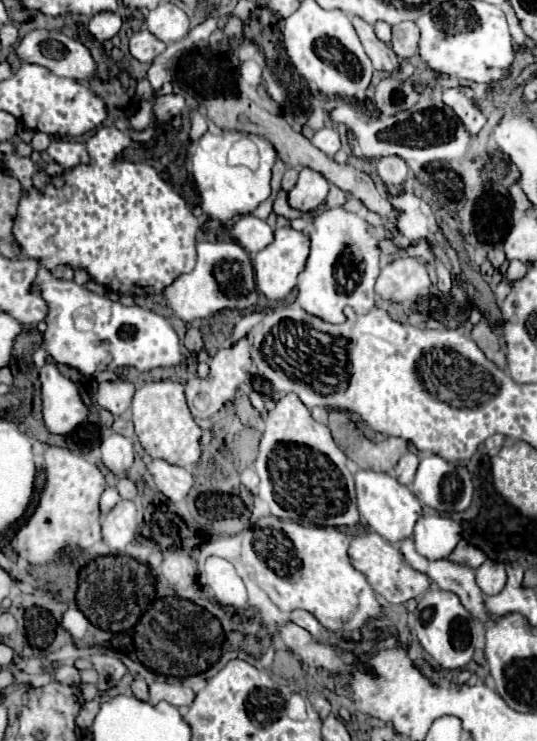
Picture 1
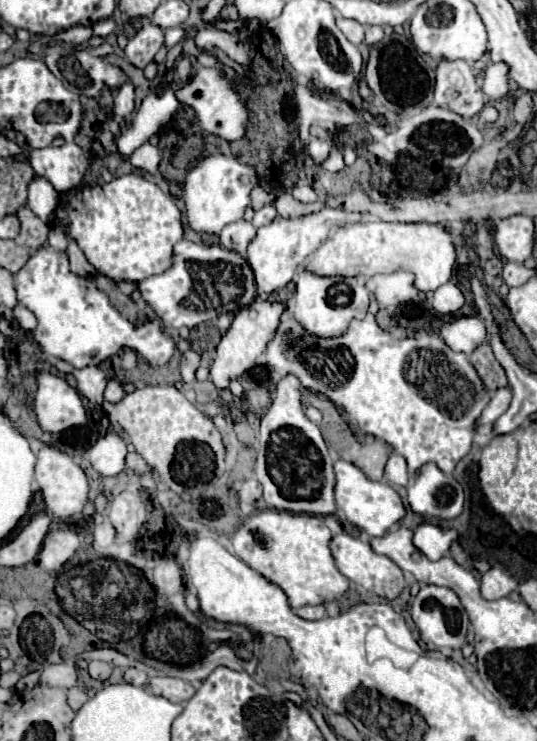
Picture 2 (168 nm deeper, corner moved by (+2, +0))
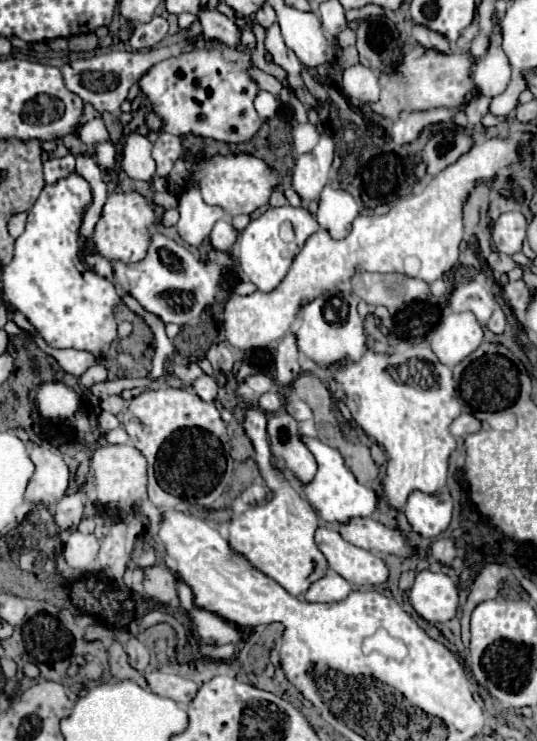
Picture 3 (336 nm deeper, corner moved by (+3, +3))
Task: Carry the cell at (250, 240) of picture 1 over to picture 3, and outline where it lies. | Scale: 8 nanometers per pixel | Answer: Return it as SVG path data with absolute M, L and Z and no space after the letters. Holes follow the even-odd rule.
M220 219L210 233L210 243L218 251L230 251L238 243L238 237L240 233L234 229L234 225L228 219Z

